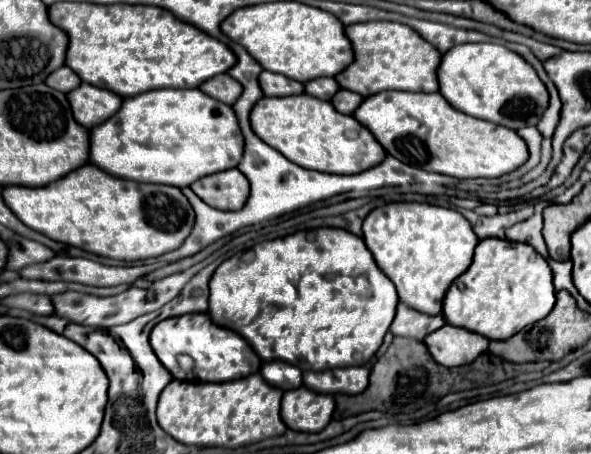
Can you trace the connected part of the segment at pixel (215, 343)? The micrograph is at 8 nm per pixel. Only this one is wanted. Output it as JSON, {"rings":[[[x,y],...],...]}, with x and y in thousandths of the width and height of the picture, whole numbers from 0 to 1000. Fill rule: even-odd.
{"rings":[[[311,692],[301,700],[281,700],[267,709],[254,731],[254,758],[267,793],[301,837],[321,837],[321,824],[308,819],[305,806],[298,802],[301,780],[325,784],[328,793],[325,828],[335,841],[389,841],[433,824],[437,811],[443,806],[443,793],[409,740],[403,740],[396,727],[362,714],[352,692]]]}

